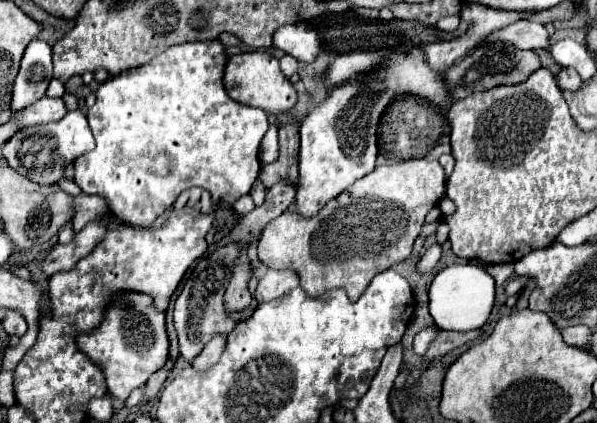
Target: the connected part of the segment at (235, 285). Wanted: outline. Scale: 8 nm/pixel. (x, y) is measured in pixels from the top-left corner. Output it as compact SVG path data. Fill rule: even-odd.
M239 258L239 266L231 276L229 288L225 292L225 308L227 312L235 312L235 310L243 310L249 306L251 302L251 294L247 290L247 284L251 280L253 272L251 272L251 264L247 258Z

